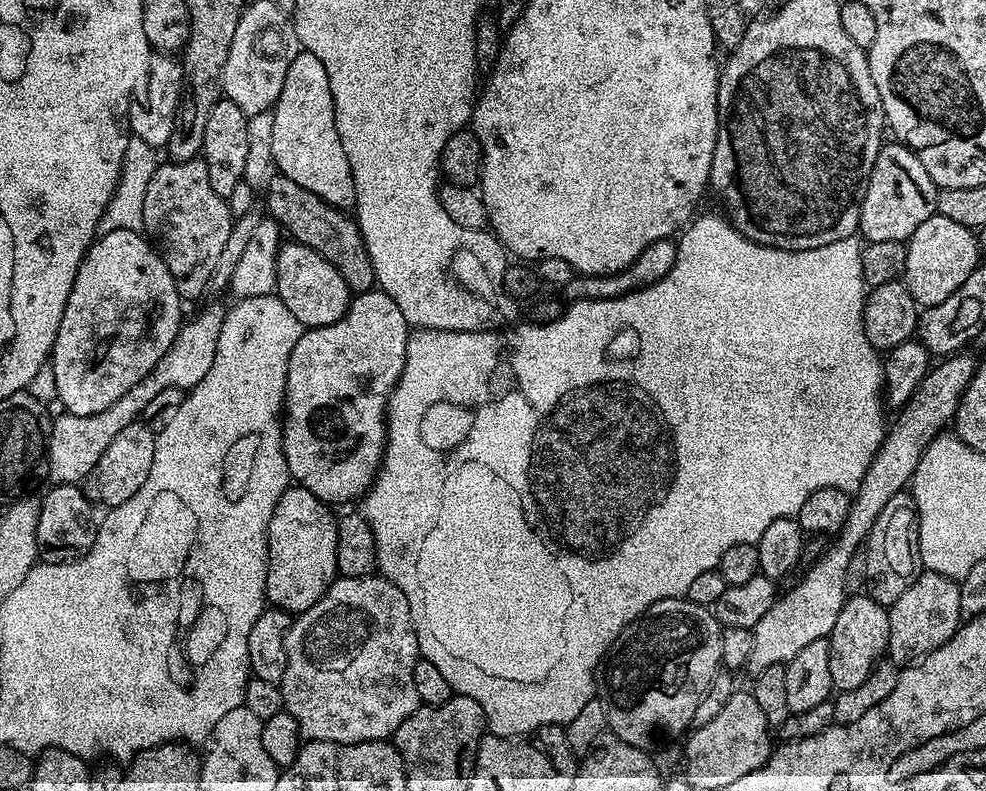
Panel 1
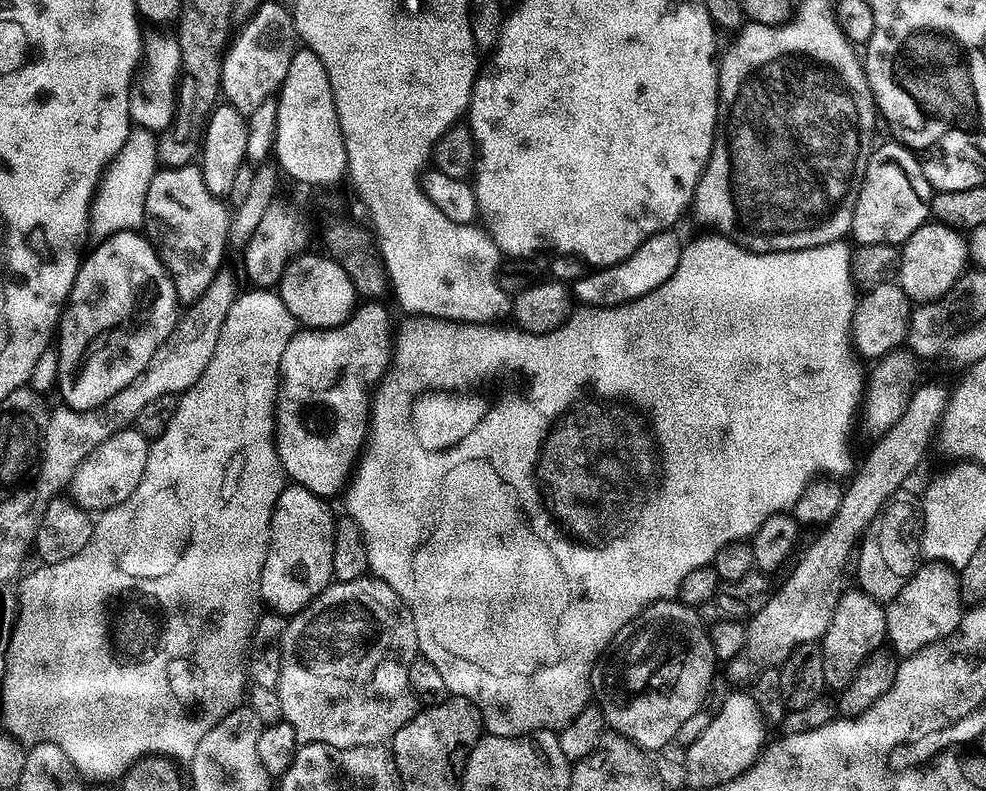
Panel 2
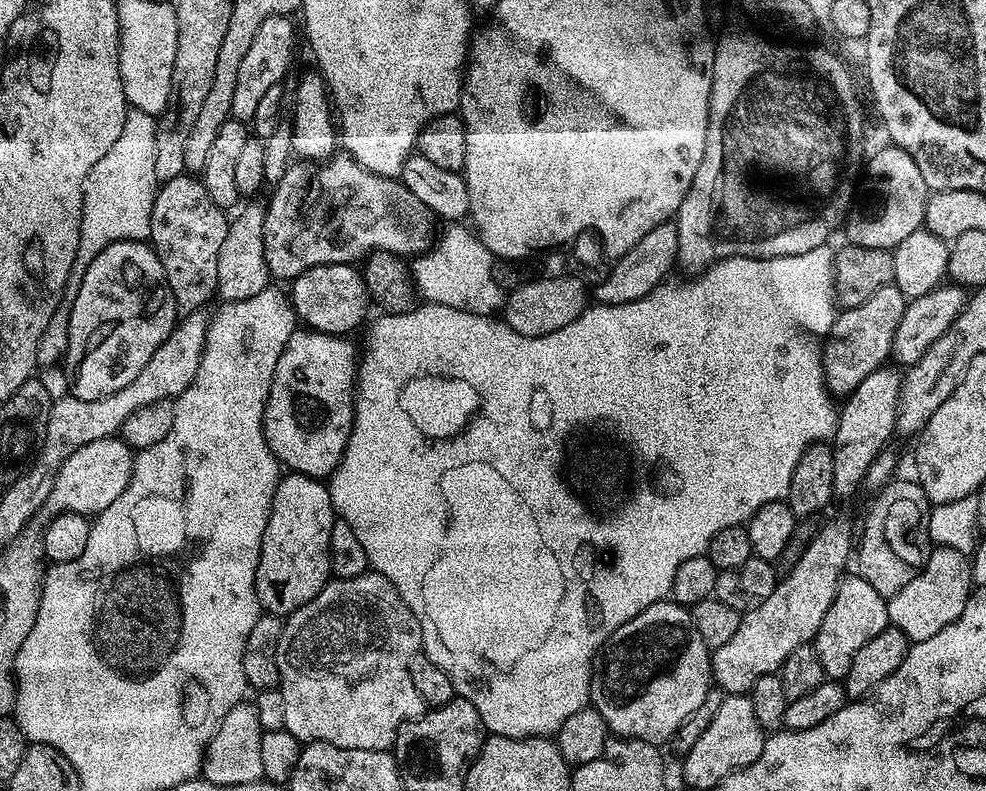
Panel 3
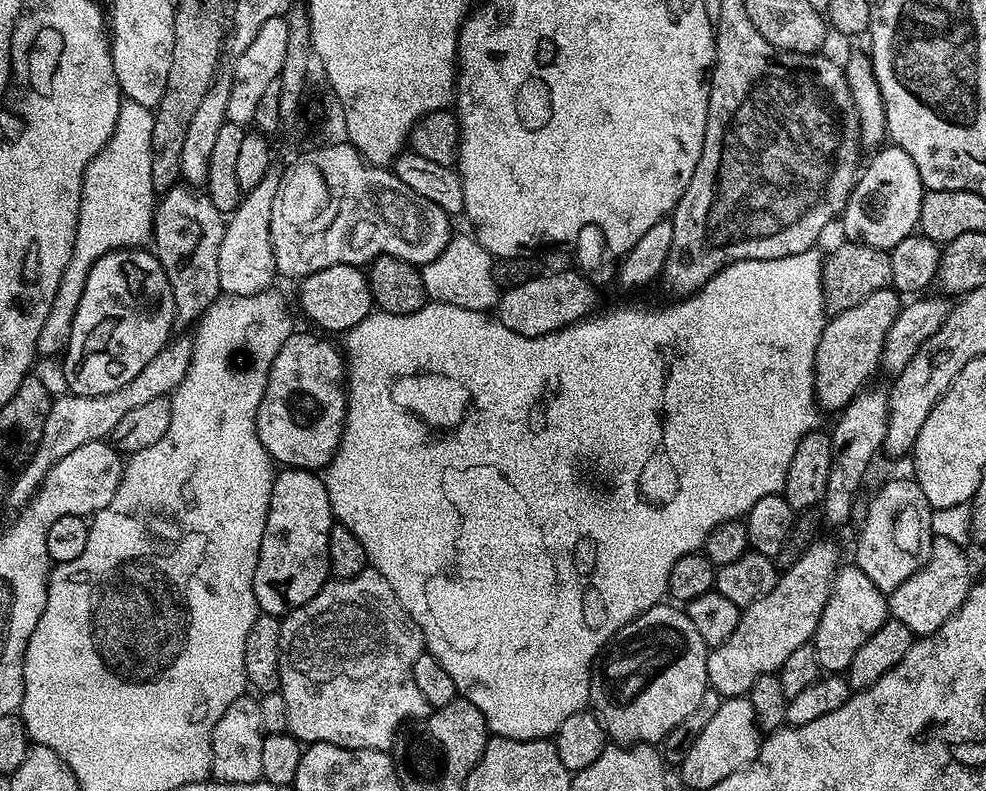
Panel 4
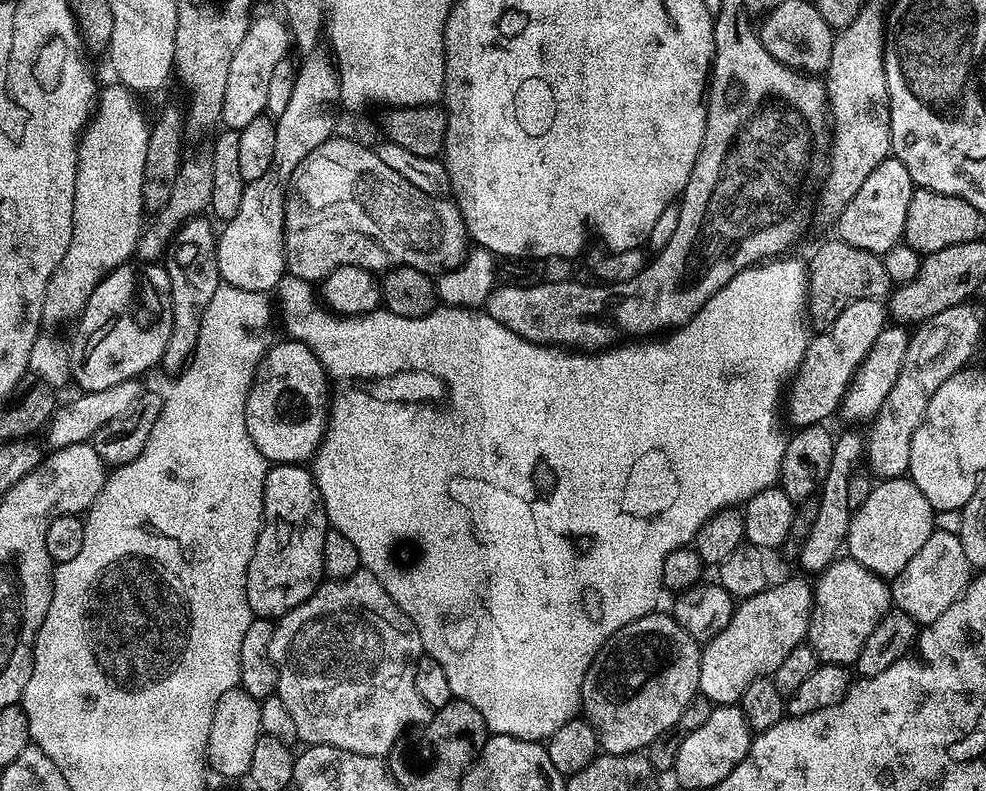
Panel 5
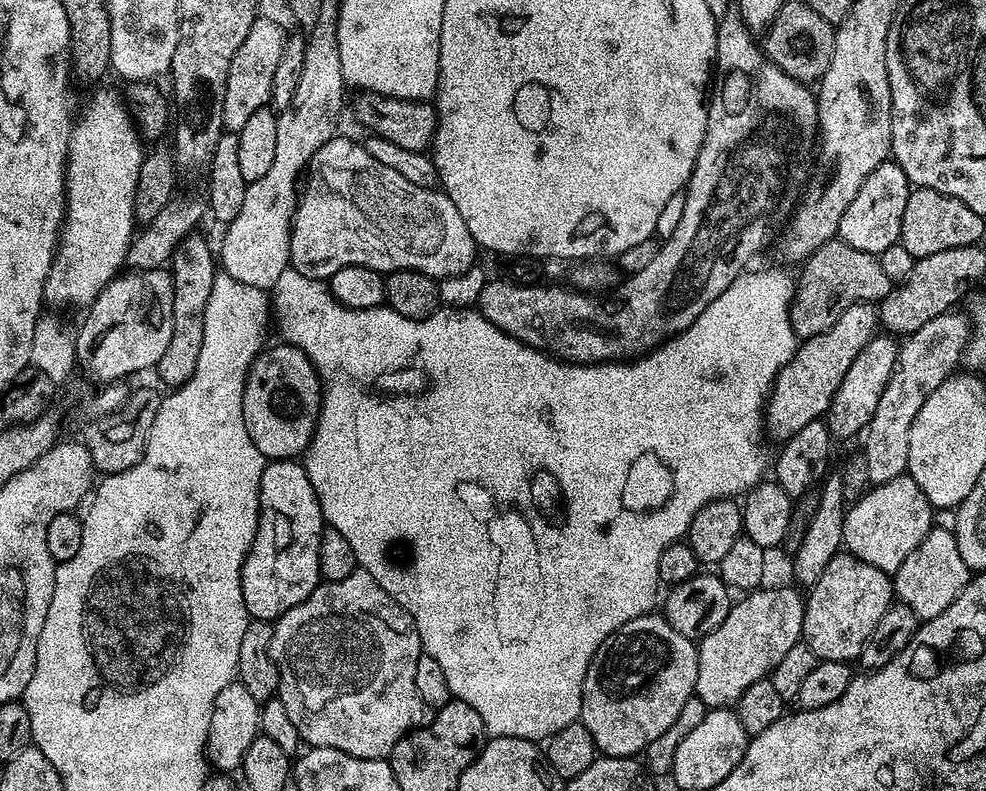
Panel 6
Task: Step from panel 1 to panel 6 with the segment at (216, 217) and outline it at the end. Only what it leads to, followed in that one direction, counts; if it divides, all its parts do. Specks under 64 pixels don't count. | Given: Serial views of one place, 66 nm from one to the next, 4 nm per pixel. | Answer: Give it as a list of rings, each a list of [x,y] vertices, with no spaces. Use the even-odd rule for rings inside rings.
[[[195,234],[185,236],[172,252],[170,271],[172,274],[170,331],[158,356],[158,369],[160,368],[162,383],[179,386],[185,384],[192,376],[194,366],[198,366],[198,350],[202,350],[202,326],[206,302],[210,302],[210,286],[218,271],[218,260],[214,255],[213,245],[211,248],[204,236]]]

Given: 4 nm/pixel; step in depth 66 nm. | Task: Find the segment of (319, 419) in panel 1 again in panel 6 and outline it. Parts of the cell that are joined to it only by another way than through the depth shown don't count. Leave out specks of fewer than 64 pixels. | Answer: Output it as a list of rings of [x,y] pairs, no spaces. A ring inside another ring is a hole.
[[[279,342],[271,348],[265,347],[256,356],[256,361],[250,366],[248,377],[244,383],[242,394],[242,414],[246,422],[246,430],[250,434],[250,442],[258,446],[265,461],[290,460],[299,457],[308,448],[318,422],[320,405],[322,403],[322,389],[320,377],[316,375],[316,367],[302,350],[293,344]]]

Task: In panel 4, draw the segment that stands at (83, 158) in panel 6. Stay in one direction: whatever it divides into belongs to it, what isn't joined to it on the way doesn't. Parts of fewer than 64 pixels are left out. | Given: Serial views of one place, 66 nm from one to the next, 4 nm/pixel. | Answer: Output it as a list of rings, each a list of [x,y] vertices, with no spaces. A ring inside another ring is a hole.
[[[123,99],[114,134],[84,172],[74,250],[63,271],[50,313],[38,334],[36,351],[41,357],[54,358],[67,349],[74,314],[94,262],[120,248],[139,247],[151,235],[156,205],[151,173],[154,116],[155,113],[141,103]]]

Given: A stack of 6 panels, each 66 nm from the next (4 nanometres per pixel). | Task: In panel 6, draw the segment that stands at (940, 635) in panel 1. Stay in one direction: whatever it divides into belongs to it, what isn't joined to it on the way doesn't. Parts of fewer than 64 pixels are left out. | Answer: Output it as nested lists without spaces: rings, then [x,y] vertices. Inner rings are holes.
[[[934,526],[926,538],[922,538],[922,542],[910,550],[906,562],[902,562],[902,566],[898,566],[894,573],[894,596],[899,603],[914,610],[917,621],[923,622],[938,618],[938,614],[942,614],[942,610],[946,610],[946,606],[950,606],[950,602],[962,594],[969,579],[970,569],[966,562],[962,562],[962,554],[958,554],[955,531]]]

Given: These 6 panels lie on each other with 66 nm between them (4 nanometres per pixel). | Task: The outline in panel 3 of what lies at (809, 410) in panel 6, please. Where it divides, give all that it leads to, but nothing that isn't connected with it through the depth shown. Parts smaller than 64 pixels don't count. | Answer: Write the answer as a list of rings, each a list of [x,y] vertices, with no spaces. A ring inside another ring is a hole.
[[[895,284],[882,286],[866,302],[853,308],[843,309],[837,315],[832,330],[822,344],[824,353],[824,380],[828,389],[834,394],[847,394],[854,391],[858,382],[866,378],[874,370],[885,367],[892,356],[894,334],[898,334],[898,322],[902,322],[902,314],[906,310],[908,300]]]

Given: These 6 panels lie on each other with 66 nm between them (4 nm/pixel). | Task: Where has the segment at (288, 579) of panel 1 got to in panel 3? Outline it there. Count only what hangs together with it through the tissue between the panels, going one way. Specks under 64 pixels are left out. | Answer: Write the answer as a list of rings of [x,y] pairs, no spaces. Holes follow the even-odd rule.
[[[297,472],[281,475],[274,494],[270,518],[266,522],[266,534],[262,534],[262,554],[256,571],[256,593],[260,599],[260,607],[265,613],[287,618],[302,606],[306,606],[306,602],[310,602],[323,590],[332,576],[330,530],[337,518],[332,510],[327,483],[321,482],[315,476],[303,476]]]

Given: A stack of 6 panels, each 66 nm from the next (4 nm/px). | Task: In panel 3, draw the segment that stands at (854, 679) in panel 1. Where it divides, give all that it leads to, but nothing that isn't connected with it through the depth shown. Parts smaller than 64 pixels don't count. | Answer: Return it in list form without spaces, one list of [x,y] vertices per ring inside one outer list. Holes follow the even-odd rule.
[[[845,575],[834,594],[834,602],[830,602],[830,610],[826,610],[826,618],[822,618],[822,626],[818,626],[814,641],[818,662],[822,662],[825,677],[843,682],[846,674],[850,674],[854,654],[858,654],[858,650],[862,650],[870,638],[882,634],[886,627],[889,627],[886,597],[878,594],[878,590],[874,590],[874,586],[870,586],[870,582],[866,582],[863,576]]]

